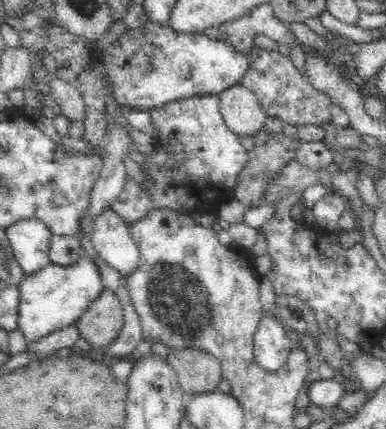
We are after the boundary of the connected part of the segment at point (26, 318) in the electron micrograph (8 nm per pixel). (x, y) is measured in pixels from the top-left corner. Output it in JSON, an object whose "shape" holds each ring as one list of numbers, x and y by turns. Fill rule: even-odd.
{"shape":[[86,251,72,264,60,265,49,260,42,268,26,273,19,284,18,329,22,329,29,341,66,328,78,320,103,288,100,265]]}

